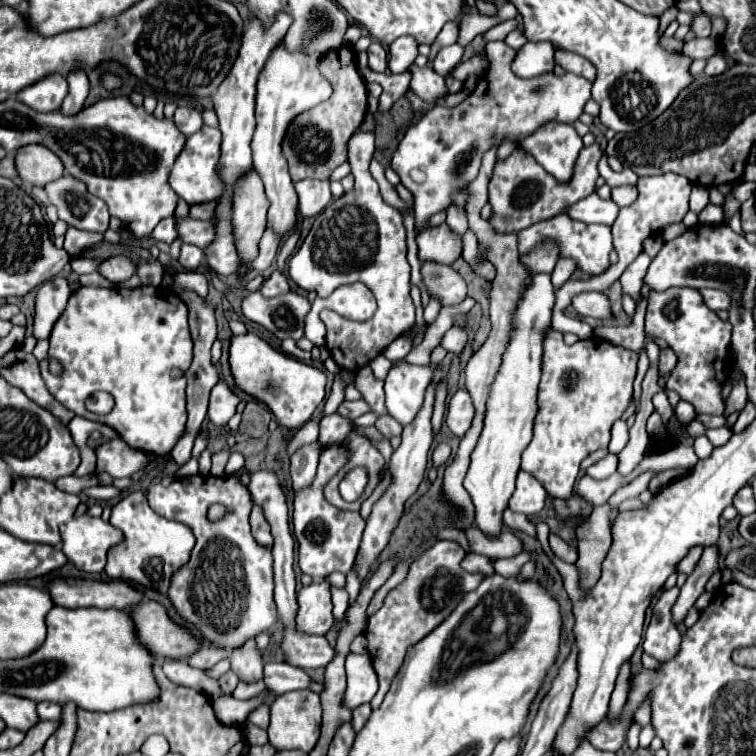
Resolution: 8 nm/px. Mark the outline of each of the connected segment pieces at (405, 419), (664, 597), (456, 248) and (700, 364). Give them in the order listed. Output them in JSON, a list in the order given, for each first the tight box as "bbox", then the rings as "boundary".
[{"bbox":[385,361,433,425],"boundary":[[[395,361],[385,379],[385,405],[393,419],[409,425],[421,409],[427,385],[433,381],[433,367],[417,367]]]},{"bbox":[643,586,681,661],"boundary":[[[674,586],[660,596],[657,605],[653,607],[651,623],[645,631],[645,641],[643,641],[645,653],[661,661],[673,657],[673,653],[677,653],[677,643],[681,641],[681,635],[671,621],[671,609],[675,605],[679,592],[680,589]]]},{"bbox":[417,223,461,265],"boundary":[[[447,223],[419,233],[417,245],[421,261],[437,261],[451,265],[455,259],[461,257],[461,235],[455,233]]]},{"bbox":[645,289,733,415],"boundary":[[[667,289],[665,293],[651,293],[645,333],[647,337],[659,337],[669,343],[679,363],[671,371],[665,387],[681,395],[683,401],[695,407],[695,413],[723,415],[723,383],[733,371],[731,363],[731,323],[725,323],[711,311],[697,289]]]}]

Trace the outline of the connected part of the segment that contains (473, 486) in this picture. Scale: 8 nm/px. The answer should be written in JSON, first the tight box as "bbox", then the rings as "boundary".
{"bbox":[463,273,555,535],"boundary":[[[549,273],[531,275],[519,291],[519,301],[515,303],[511,315],[509,345],[501,357],[501,367],[495,375],[495,381],[489,385],[483,431],[475,451],[471,453],[471,467],[463,483],[475,505],[477,527],[489,535],[497,535],[501,531],[503,525],[501,513],[515,491],[521,455],[527,449],[529,439],[533,437],[533,425],[539,411],[537,387],[541,381],[543,343],[547,331],[551,329],[553,307],[555,307],[555,287],[551,283],[551,275]]]}

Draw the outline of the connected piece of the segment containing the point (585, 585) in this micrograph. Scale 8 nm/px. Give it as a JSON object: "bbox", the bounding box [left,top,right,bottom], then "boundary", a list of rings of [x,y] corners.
{"bbox":[577,505,611,591],"boundary":[[[609,505],[595,507],[585,523],[577,527],[579,539],[579,589],[589,591],[601,577],[601,563],[611,545],[611,523]]]}

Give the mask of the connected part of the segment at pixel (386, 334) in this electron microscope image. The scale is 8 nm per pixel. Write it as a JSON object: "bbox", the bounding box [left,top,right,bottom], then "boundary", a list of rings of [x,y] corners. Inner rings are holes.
{"bbox":[289,131,415,373],"boundary":[[[355,131],[349,139],[349,163],[351,173],[355,175],[355,187],[345,193],[343,197],[329,203],[317,217],[315,223],[305,237],[301,249],[289,261],[289,277],[305,291],[313,291],[317,297],[329,297],[339,285],[343,283],[365,283],[375,299],[377,299],[377,313],[369,321],[343,321],[335,311],[323,311],[321,321],[327,327],[325,347],[331,353],[333,361],[339,369],[347,373],[357,373],[363,369],[371,359],[375,359],[391,341],[401,337],[415,325],[415,305],[409,295],[409,263],[407,263],[407,231],[403,227],[403,217],[395,207],[389,207],[381,193],[377,181],[369,173],[369,163],[375,153],[375,133],[373,131]]]}

